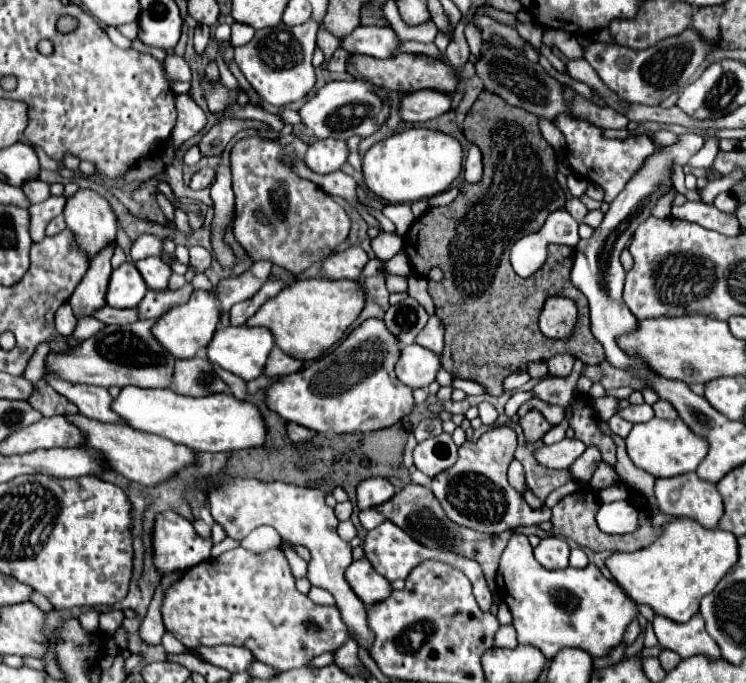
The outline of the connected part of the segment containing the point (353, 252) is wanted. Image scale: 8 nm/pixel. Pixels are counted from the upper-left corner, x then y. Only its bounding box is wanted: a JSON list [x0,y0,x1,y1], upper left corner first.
[324,247,370,281]

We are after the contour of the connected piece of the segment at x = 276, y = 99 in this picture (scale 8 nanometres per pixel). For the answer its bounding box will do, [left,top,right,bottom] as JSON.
[234,21,316,107]

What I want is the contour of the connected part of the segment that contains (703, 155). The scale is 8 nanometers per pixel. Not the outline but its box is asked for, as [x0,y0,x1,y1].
[690,137,720,169]

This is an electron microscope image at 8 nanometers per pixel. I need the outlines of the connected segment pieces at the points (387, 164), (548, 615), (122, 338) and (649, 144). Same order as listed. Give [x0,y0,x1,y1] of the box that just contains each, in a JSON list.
[[362,127,464,203],[496,533,638,657],[42,319,176,387],[554,115,656,203]]

